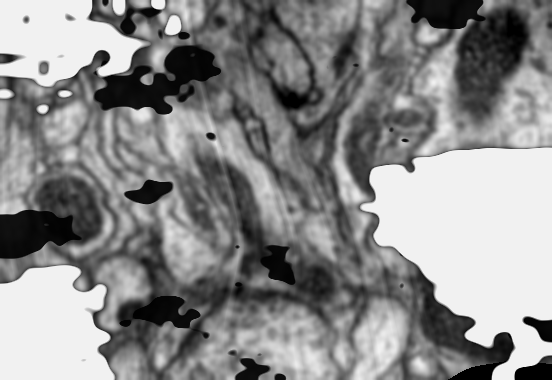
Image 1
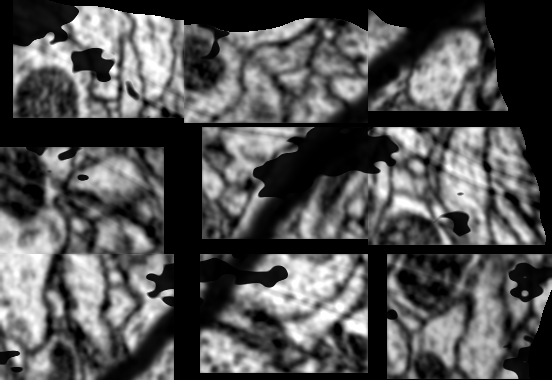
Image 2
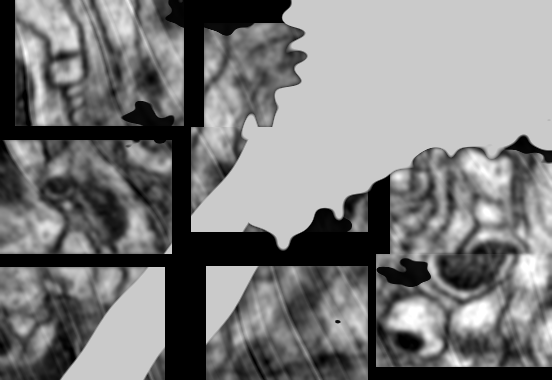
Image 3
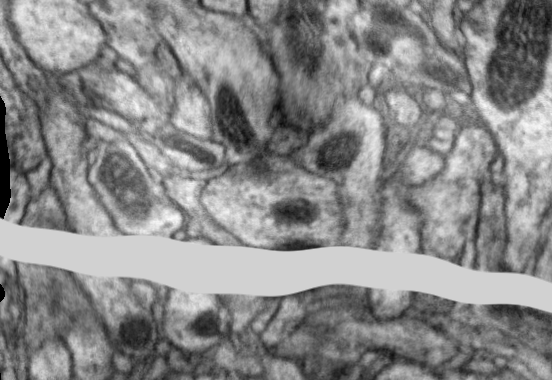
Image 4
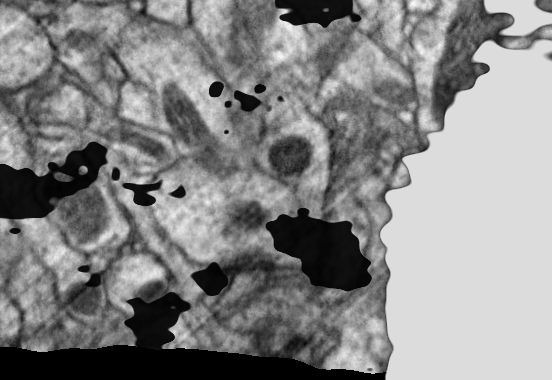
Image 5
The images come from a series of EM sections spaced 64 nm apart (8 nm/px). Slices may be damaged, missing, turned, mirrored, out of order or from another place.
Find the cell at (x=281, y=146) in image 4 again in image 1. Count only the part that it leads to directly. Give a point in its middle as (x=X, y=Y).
(x=258, y=142)

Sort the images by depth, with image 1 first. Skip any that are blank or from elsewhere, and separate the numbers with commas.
1, 3, 2, 5, 4

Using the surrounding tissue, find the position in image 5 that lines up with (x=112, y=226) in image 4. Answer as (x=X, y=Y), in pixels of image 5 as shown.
(x=66, y=243)

